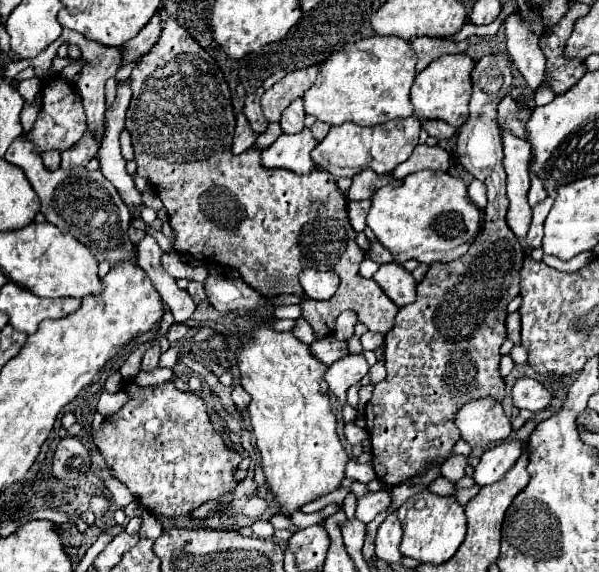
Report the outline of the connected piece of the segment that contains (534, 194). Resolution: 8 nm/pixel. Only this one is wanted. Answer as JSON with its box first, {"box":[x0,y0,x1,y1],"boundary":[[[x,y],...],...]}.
{"box":[529,167,547,207],"boundary":[[[530,167],[529,176],[531,179],[531,189],[529,189],[529,205],[531,205],[531,207],[535,207],[535,205],[539,205],[539,203],[547,197],[547,193],[545,193],[545,187],[541,185],[541,179],[539,179],[539,177],[533,177],[533,172]]]}

